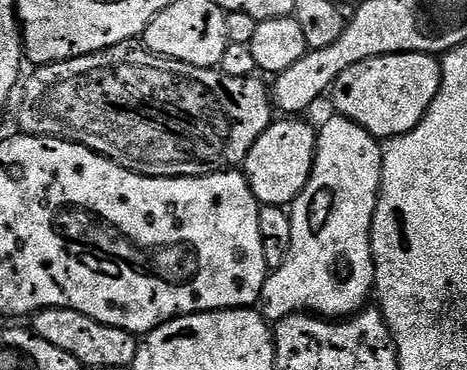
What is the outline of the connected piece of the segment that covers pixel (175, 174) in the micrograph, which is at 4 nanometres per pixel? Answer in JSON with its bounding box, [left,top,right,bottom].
[17,42,275,179]

